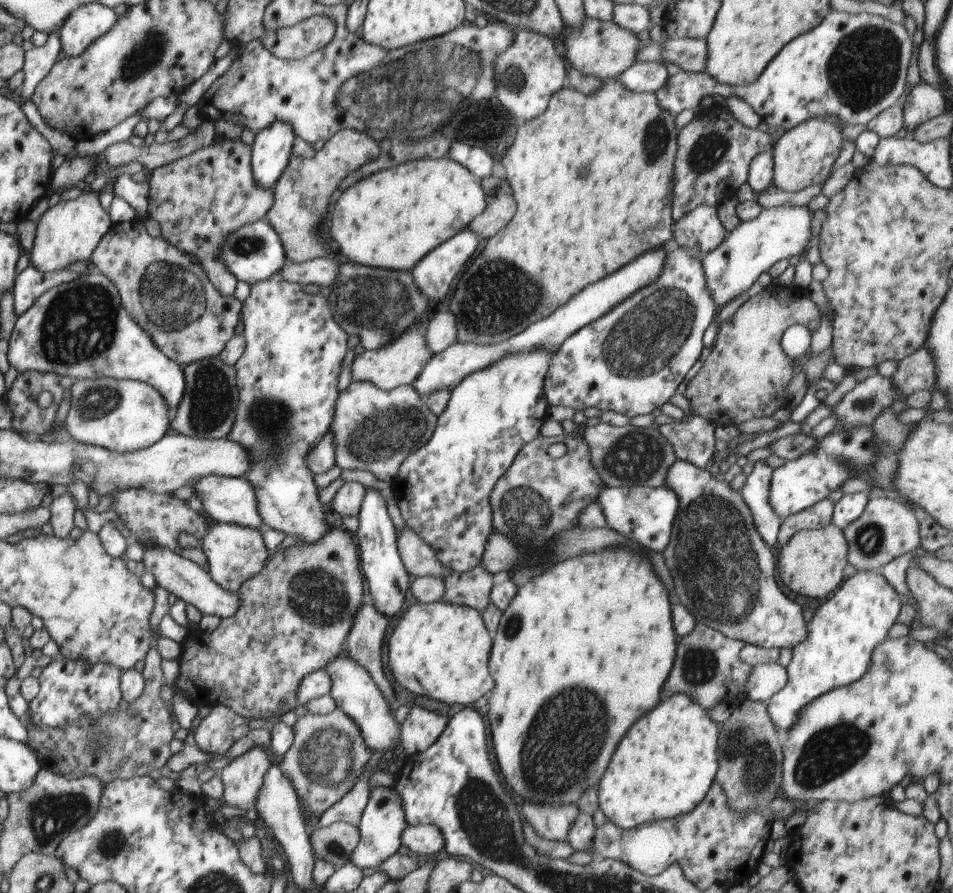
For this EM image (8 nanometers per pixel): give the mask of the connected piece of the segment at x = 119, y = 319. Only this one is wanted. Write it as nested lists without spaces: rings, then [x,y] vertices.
[[[93,268],[72,282],[46,290],[24,314],[18,316],[7,350],[10,366],[19,373],[48,372],[77,379],[112,377],[132,379],[158,389],[175,410],[186,395],[185,367],[169,358],[151,339],[151,335],[130,315],[120,302],[118,289],[104,274]]]

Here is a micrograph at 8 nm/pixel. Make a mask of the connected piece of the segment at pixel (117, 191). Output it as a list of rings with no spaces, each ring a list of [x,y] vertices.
[[[143,168],[148,172],[148,178],[144,182],[136,182],[133,177],[128,174],[122,174],[116,178],[113,187],[114,196],[126,200],[130,206],[136,210],[137,220],[146,220],[148,212],[148,192],[149,192],[149,178],[150,170]]]

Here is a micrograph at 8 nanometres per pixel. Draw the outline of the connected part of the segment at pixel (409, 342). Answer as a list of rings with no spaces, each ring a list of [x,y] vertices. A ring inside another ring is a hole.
[[[418,320],[416,324],[412,324],[412,328],[406,328],[404,333],[394,337],[384,348],[380,347],[355,355],[352,363],[352,381],[372,383],[384,391],[402,385],[413,385],[416,378],[420,376],[420,372],[424,370],[424,366],[428,364],[428,360],[434,356],[428,350],[428,342],[426,342],[425,328],[428,323],[428,320]]]

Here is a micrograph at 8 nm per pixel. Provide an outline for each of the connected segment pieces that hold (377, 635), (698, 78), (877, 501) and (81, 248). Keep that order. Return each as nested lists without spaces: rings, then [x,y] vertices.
[[[363,604],[352,624],[354,626],[346,638],[345,649],[352,660],[370,674],[374,684],[384,694],[386,704],[392,706],[397,692],[387,680],[382,667],[382,644],[388,628],[388,619],[374,606]]]
[[[830,9],[828,12],[828,16],[824,18],[824,20],[820,21],[820,24],[809,30],[808,32],[801,34],[791,40],[776,56],[774,59],[768,63],[768,66],[764,68],[764,72],[760,76],[758,76],[758,80],[752,84],[748,84],[748,86],[730,86],[728,84],[722,84],[722,82],[716,82],[712,76],[708,74],[706,71],[702,71],[699,73],[688,73],[686,71],[680,70],[675,75],[669,76],[667,80],[667,84],[664,84],[662,88],[659,88],[655,94],[657,96],[657,104],[660,104],[664,110],[668,110],[670,114],[676,117],[682,110],[695,110],[699,108],[699,101],[702,98],[706,98],[706,96],[714,96],[714,94],[718,94],[718,96],[722,96],[724,98],[728,98],[729,96],[738,96],[738,98],[742,98],[746,104],[750,104],[752,110],[760,116],[761,120],[766,122],[766,124],[771,128],[771,131],[776,128],[784,128],[784,130],[792,130],[792,128],[796,128],[798,124],[802,124],[802,122],[806,122],[806,120],[810,119],[823,119],[824,116],[836,116],[844,126],[858,126],[858,124],[866,124],[869,123],[877,114],[880,114],[883,110],[894,106],[898,100],[900,100],[900,96],[904,94],[904,90],[907,87],[907,76],[906,71],[908,68],[908,62],[910,62],[910,57],[912,56],[912,50],[914,50],[914,44],[912,42],[912,36],[908,34],[906,31],[906,27],[902,26],[902,24],[896,24],[896,22],[890,22],[890,20],[886,20],[883,16],[879,14],[872,14],[867,12],[860,13],[849,13],[849,12],[840,12],[836,9]]]
[[[887,497],[870,498],[862,516],[848,524],[843,533],[848,541],[848,562],[858,571],[880,571],[895,558],[914,552],[921,545],[915,512]]]
[[[84,192],[75,200],[59,202],[53,199],[37,222],[34,248],[28,254],[30,263],[40,272],[54,272],[67,269],[78,260],[88,262],[103,236],[111,230],[110,226],[114,226],[110,222],[110,215],[100,206],[98,196],[92,192]]]

